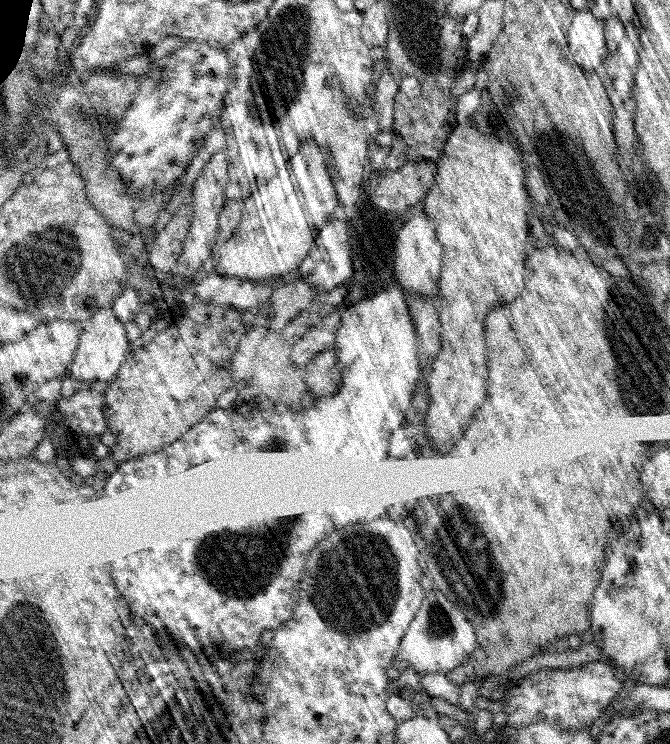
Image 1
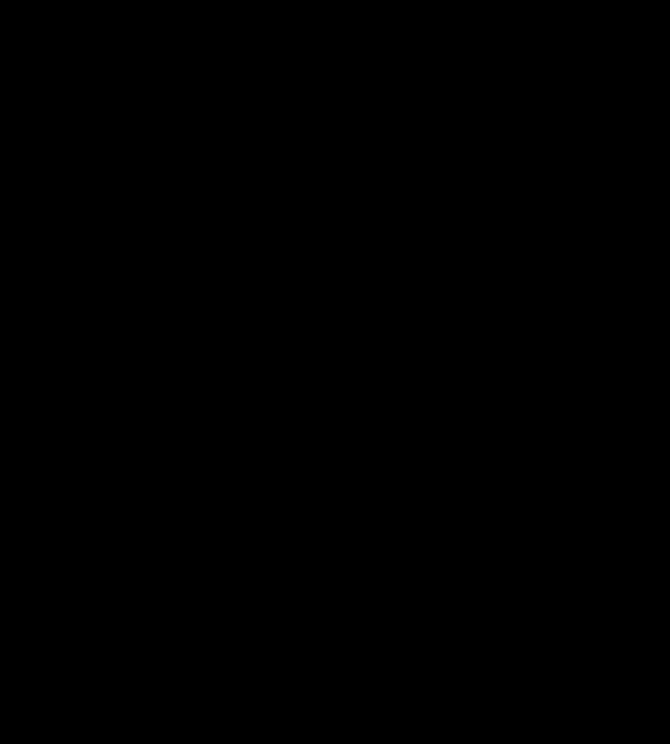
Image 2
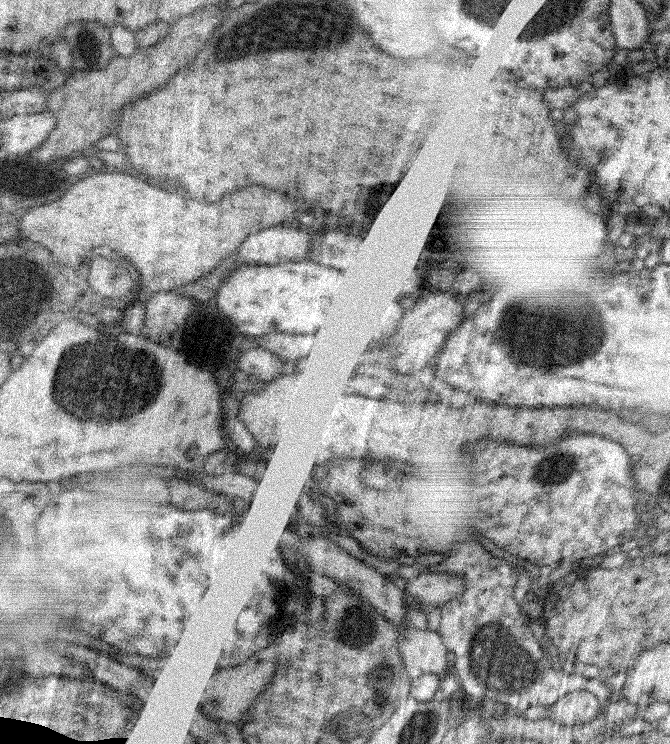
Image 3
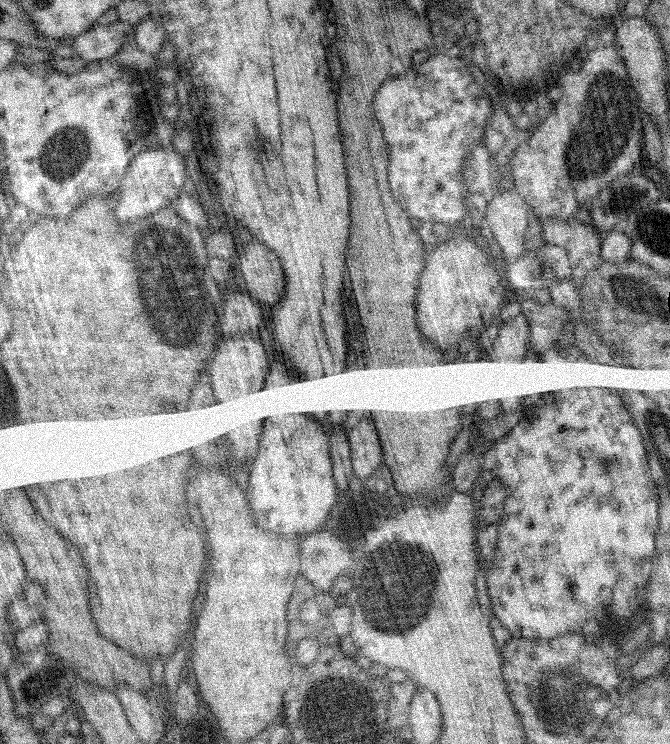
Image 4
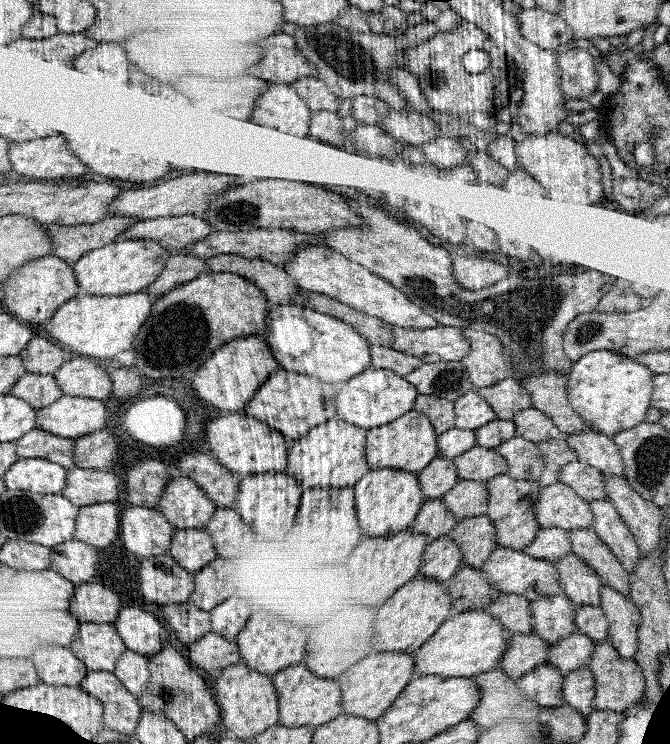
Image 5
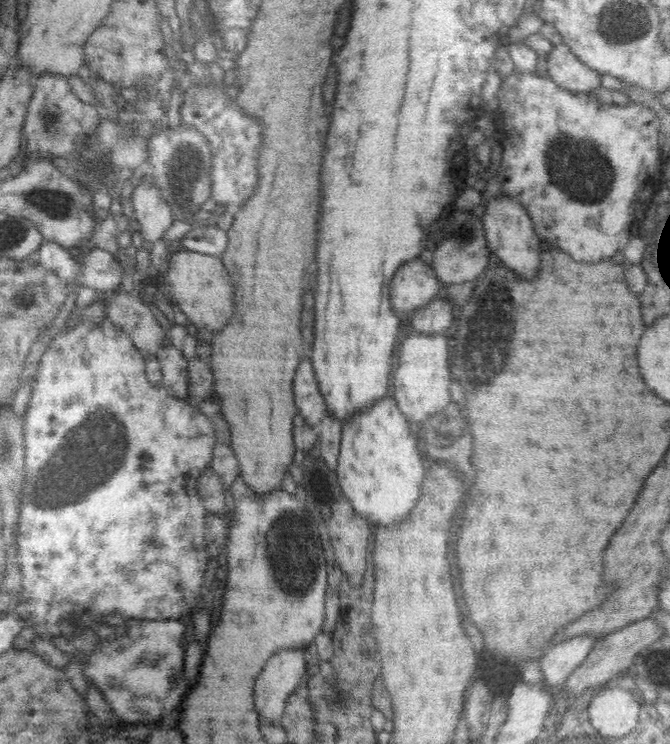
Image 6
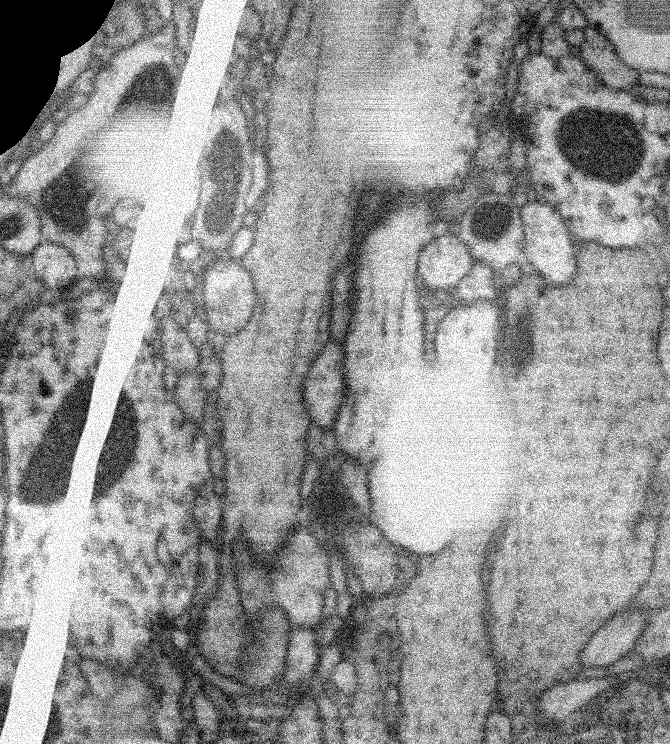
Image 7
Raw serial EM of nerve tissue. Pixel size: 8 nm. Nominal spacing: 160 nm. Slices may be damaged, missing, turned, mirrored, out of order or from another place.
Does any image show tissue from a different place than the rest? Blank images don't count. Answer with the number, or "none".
5

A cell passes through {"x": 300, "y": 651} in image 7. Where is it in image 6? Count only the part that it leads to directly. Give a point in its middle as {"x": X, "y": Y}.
{"x": 283, "y": 672}

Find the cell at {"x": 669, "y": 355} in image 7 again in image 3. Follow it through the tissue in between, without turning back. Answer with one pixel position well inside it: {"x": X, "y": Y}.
{"x": 394, "y": 14}

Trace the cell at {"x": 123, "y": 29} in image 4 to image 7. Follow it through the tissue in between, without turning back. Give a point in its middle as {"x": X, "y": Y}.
{"x": 597, "y": 51}

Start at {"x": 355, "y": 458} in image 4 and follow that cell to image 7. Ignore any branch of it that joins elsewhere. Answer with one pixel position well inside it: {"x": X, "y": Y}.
{"x": 326, "y": 383}

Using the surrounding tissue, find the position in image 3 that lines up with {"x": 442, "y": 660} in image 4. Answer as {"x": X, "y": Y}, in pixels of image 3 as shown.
{"x": 21, "y": 418}

